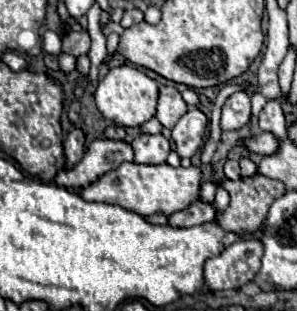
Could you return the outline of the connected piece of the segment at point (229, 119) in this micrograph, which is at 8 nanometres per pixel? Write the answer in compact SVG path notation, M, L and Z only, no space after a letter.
M238 91L228 97L222 107L220 127L222 131L234 131L244 127L250 121L250 97L244 91Z

